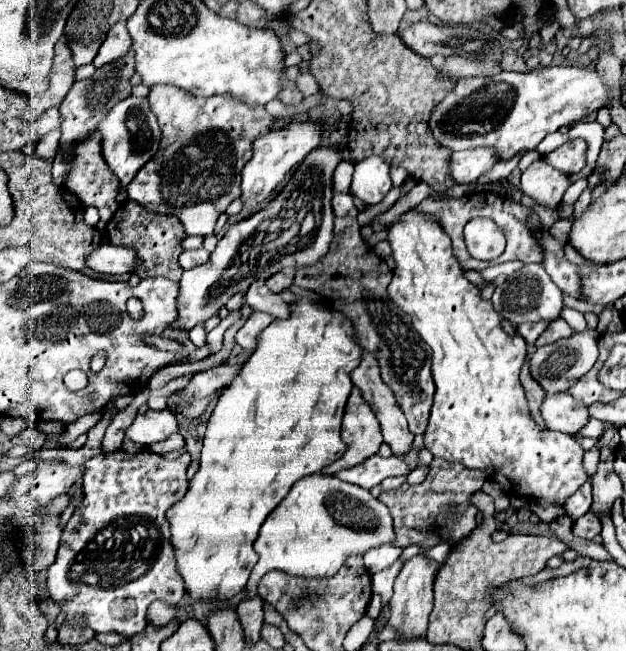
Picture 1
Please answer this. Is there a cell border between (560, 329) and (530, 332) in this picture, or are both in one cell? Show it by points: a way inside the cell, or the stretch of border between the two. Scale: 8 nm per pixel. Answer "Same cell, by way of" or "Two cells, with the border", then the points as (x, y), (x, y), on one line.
Two cells, with the border (534, 346), (535, 342), (537, 341), (537, 338), (549, 327), (550, 321)

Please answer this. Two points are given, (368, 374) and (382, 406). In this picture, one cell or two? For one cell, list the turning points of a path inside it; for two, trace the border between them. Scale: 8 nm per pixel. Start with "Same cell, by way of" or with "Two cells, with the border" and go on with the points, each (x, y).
Same cell, by way of (377, 389)

